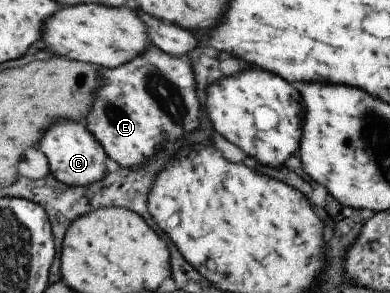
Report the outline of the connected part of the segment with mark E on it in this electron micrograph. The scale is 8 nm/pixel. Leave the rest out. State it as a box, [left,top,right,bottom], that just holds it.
[84,45,199,170]

